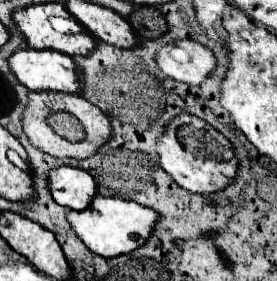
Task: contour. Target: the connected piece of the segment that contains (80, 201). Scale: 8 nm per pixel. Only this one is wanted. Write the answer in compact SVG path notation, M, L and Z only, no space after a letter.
M57 167L49 171L49 181L53 199L67 209L83 211L91 203L91 197L99 195L95 179L83 169Z

